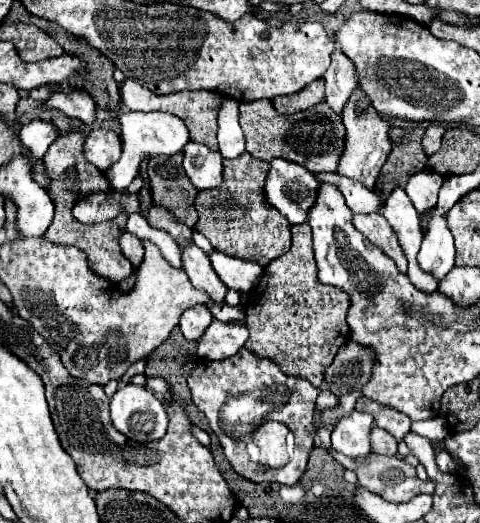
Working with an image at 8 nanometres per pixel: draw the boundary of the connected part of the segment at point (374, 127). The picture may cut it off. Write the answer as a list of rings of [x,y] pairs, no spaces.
[[[356,88],[356,92],[352,92],[352,96],[348,100],[348,108],[344,108],[344,112],[342,112],[342,124],[346,128],[346,140],[344,140],[344,152],[338,160],[336,172],[350,180],[362,182],[366,188],[374,188],[380,168],[386,162],[390,148],[392,148],[390,138],[388,138],[390,126],[372,108],[372,104],[368,104],[368,98],[364,96],[364,92],[360,92],[360,88]]]

